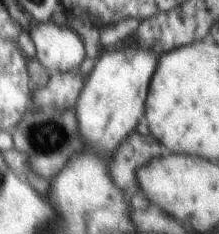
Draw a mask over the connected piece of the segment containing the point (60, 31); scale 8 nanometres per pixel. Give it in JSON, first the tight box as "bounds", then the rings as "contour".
{"bounds":[29,22,86,73],"contour":[[[38,22],[29,36],[37,49],[38,61],[49,73],[78,71],[86,59],[84,41],[69,27]]]}

